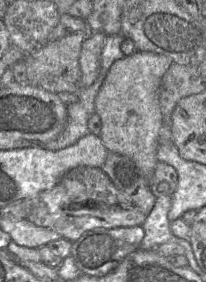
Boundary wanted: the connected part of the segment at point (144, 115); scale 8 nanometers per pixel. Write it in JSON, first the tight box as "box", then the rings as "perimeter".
{"box":[95,51,172,184],"perimeter":[[[135,51],[112,64],[95,99],[95,113],[101,118],[99,136],[103,144],[109,152],[132,160],[148,184],[158,163],[157,149],[162,127],[160,85],[172,63],[165,55]]]}

